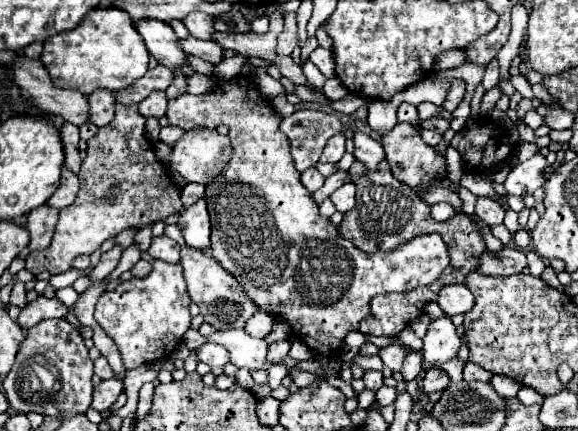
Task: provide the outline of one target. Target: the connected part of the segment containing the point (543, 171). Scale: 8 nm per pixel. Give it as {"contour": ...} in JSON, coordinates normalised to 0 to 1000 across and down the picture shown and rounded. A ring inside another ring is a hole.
{"contour":[[[924,360],[913,374],[903,374],[886,387],[872,420],[872,439],[879,452],[889,457],[910,457],[924,448],[931,434],[938,434],[955,406],[955,387],[945,378],[941,360]]]}

